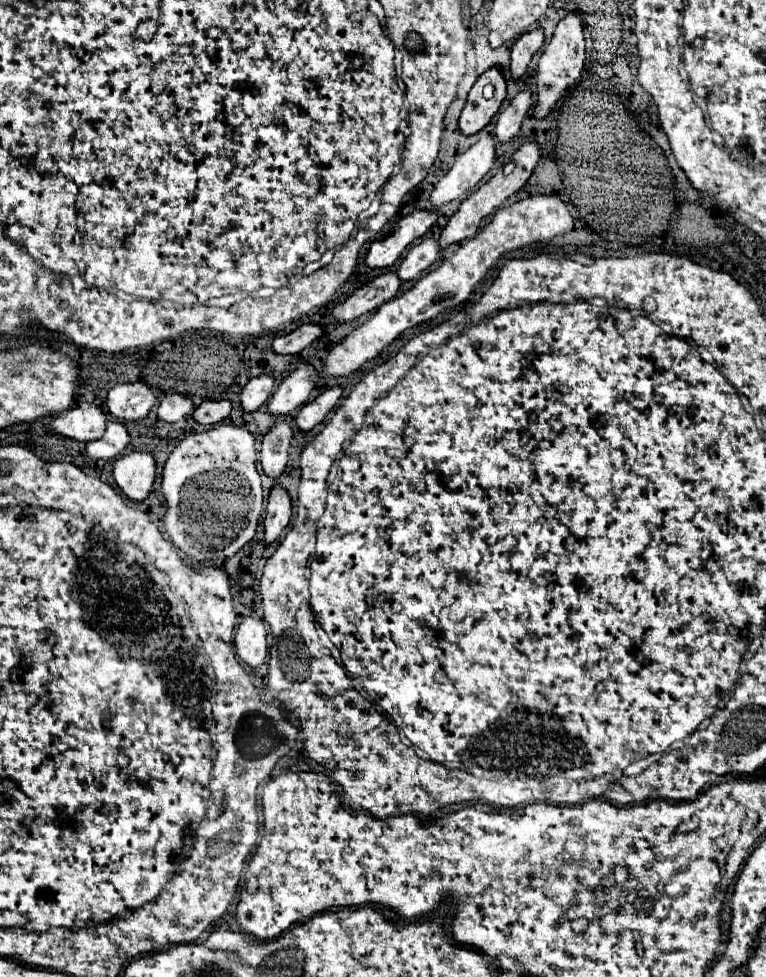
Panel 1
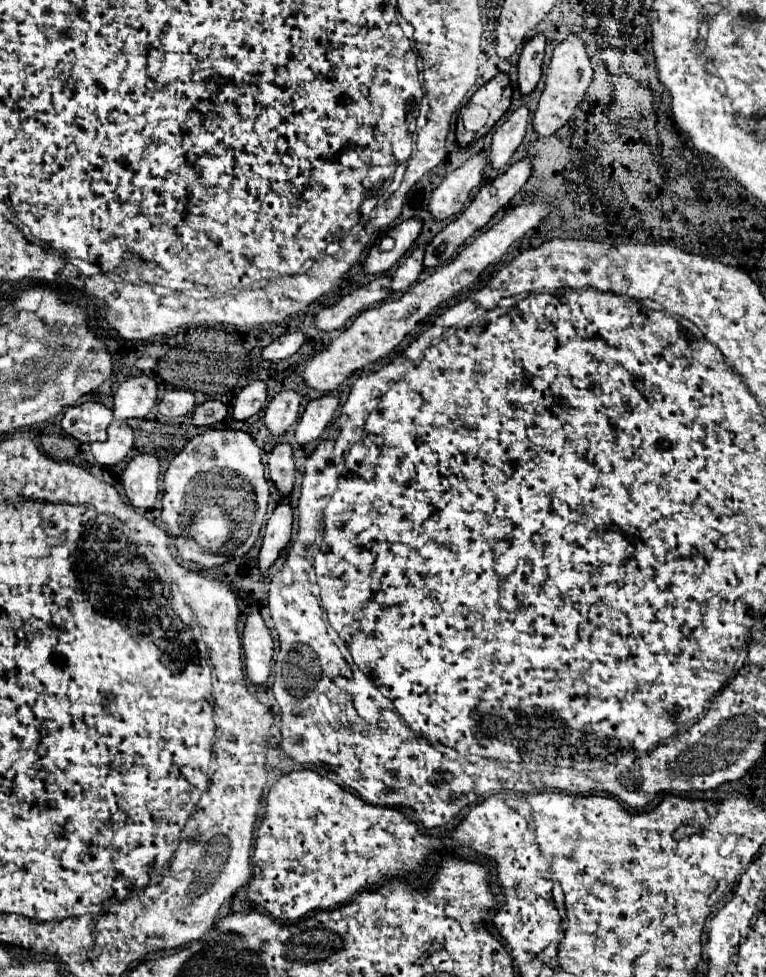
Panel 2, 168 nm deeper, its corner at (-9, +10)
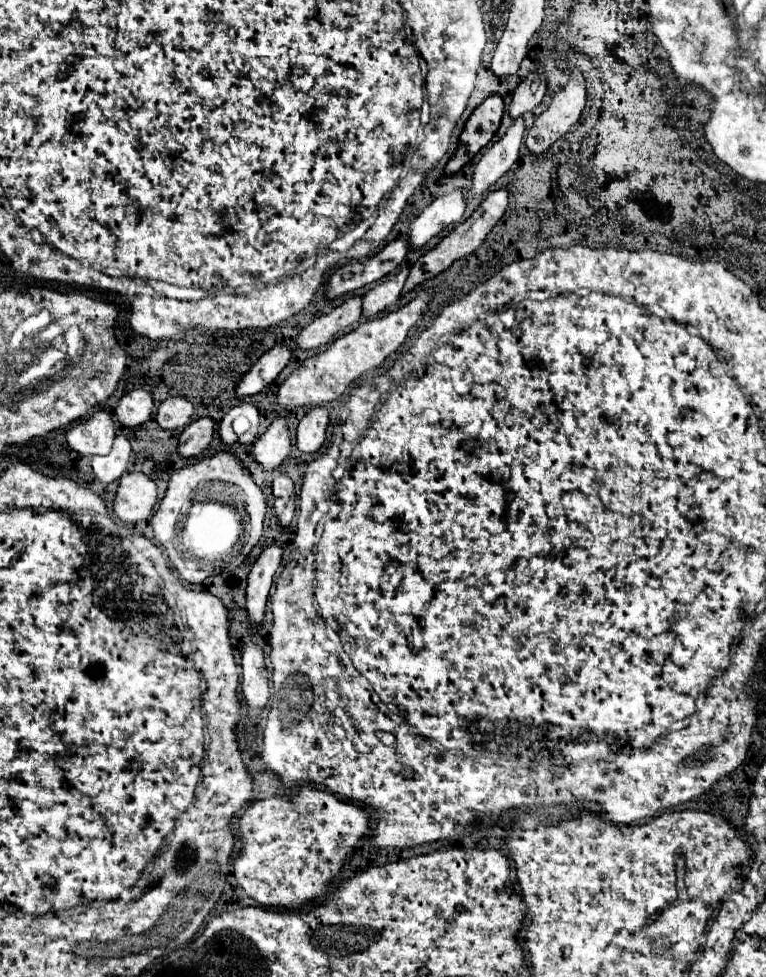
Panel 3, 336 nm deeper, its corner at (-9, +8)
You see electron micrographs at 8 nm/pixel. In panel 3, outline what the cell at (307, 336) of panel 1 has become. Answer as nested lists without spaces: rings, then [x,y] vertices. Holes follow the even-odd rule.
[[[273,347],[271,351],[267,351],[239,381],[235,395],[237,399],[245,399],[249,395],[255,395],[259,391],[263,391],[267,385],[271,385],[275,381],[275,377],[283,371],[283,367],[289,363],[291,359],[291,351],[287,347]]]

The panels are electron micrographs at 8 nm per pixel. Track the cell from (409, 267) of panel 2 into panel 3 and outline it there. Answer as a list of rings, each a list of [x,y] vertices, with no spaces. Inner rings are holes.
[[[401,269],[397,275],[391,275],[387,281],[369,289],[363,295],[363,317],[373,319],[373,317],[385,313],[391,305],[395,305],[399,301],[407,275],[409,275],[409,269]]]

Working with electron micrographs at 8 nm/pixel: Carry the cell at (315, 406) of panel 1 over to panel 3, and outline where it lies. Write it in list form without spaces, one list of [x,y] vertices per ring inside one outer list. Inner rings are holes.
[[[323,407],[311,409],[297,425],[295,445],[301,453],[315,453],[325,443],[325,429],[329,423],[329,411]]]

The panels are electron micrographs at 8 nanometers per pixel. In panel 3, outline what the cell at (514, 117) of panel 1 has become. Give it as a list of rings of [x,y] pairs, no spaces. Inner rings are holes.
[[[519,117],[513,121],[507,135],[485,151],[485,155],[479,159],[479,163],[475,165],[475,171],[473,171],[473,181],[471,181],[471,189],[469,189],[471,197],[481,197],[483,193],[487,193],[487,189],[493,183],[497,183],[511,169],[511,165],[519,159],[523,131],[525,131],[525,123]]]

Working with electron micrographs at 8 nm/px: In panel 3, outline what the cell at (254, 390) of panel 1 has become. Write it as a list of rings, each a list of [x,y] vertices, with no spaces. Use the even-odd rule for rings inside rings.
[[[239,403],[219,423],[219,437],[223,445],[251,445],[259,433],[259,411],[251,403]]]

